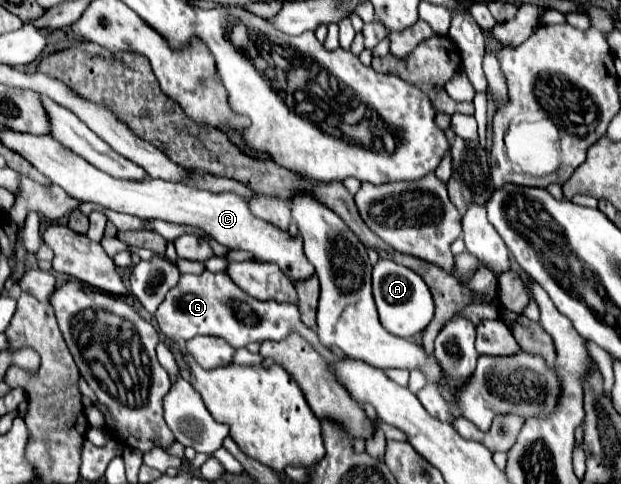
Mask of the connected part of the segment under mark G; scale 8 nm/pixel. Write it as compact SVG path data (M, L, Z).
M204 271L200 275L180 275L176 287L172 287L156 311L156 321L160 331L176 343L186 343L196 335L212 335L224 339L234 349L246 347L250 343L264 341L282 341L290 333L304 337L316 353L320 353L329 363L335 363L337 357L320 341L316 331L302 325L298 307L278 301L260 301L244 293L226 273Z

